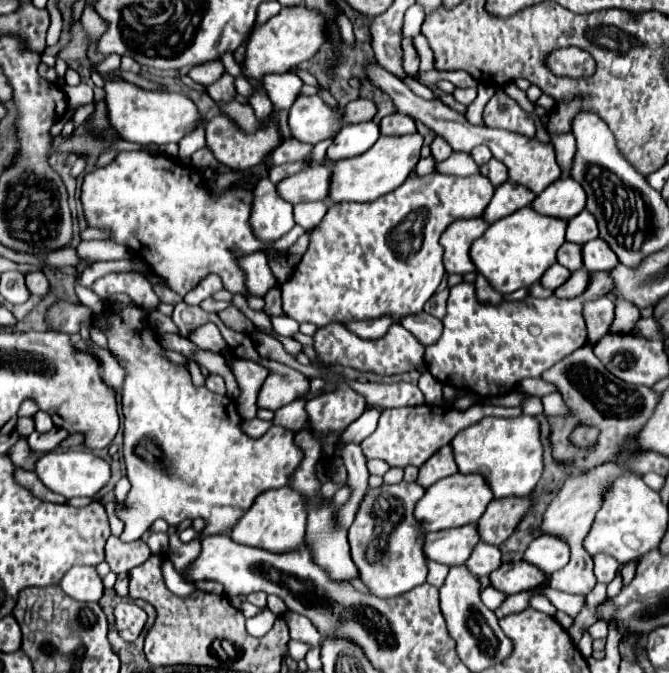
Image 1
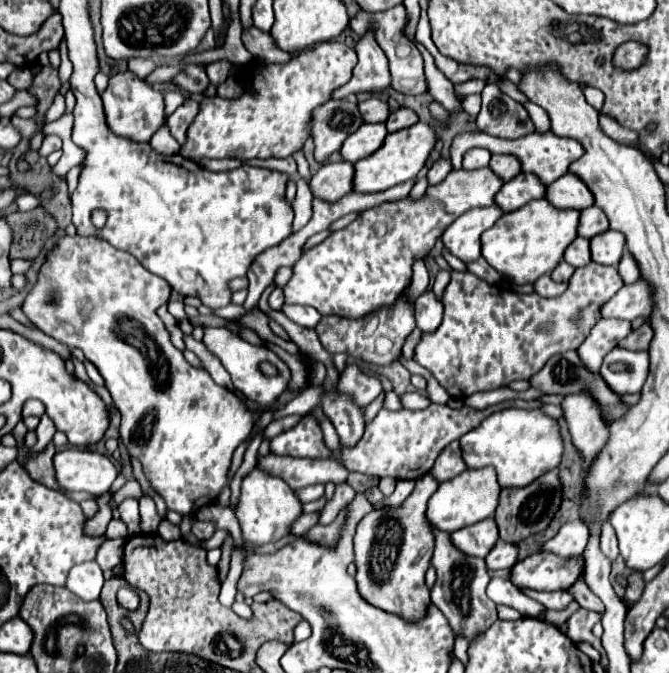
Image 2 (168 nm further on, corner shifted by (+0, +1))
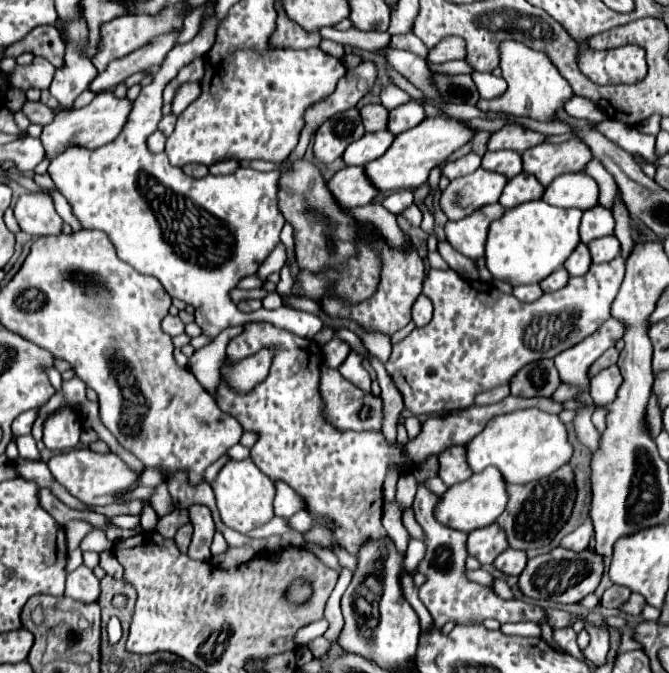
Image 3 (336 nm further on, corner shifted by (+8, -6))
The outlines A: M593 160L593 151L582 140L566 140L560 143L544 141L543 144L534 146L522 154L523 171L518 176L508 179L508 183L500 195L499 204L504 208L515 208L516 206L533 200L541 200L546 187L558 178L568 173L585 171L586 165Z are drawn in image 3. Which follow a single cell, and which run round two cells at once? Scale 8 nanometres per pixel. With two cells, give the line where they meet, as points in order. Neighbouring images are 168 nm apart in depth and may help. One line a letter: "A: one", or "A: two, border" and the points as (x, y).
A: two, border (522, 171), (531, 173), (545, 187)

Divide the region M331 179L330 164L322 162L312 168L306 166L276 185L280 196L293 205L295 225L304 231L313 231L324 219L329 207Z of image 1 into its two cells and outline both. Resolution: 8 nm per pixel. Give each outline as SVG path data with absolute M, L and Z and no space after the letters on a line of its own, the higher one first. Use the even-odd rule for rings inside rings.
M320 163L282 180L276 189L291 205L322 201L329 202L332 170L330 164Z
M322 201L294 204L292 213L295 225L300 226L304 231L313 231L324 219L328 207L328 202Z

